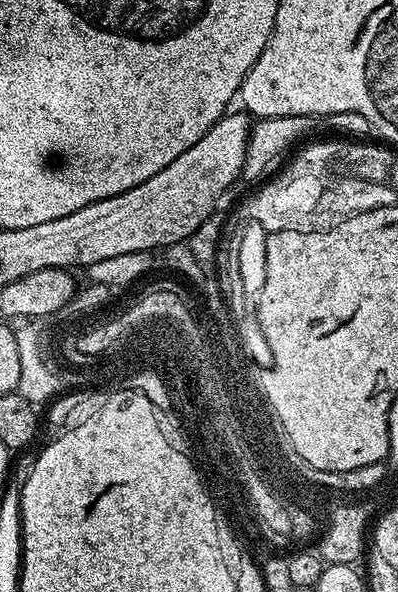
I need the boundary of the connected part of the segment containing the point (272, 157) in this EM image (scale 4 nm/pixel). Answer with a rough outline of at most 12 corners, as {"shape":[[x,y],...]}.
{"shape":[[362,113],[256,119],[243,182],[263,184],[327,131],[373,134]]}

